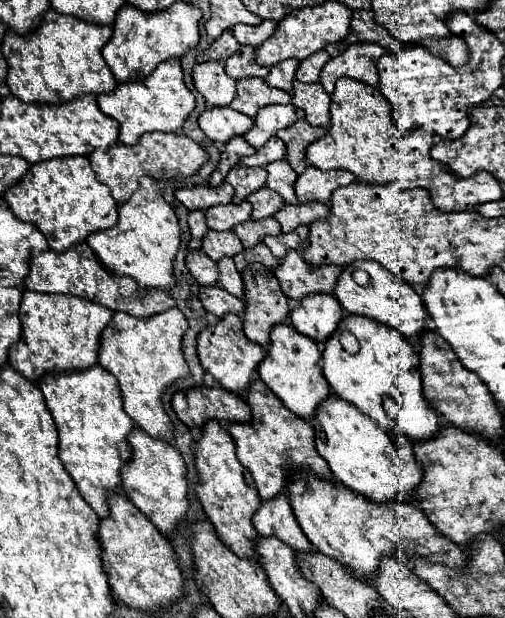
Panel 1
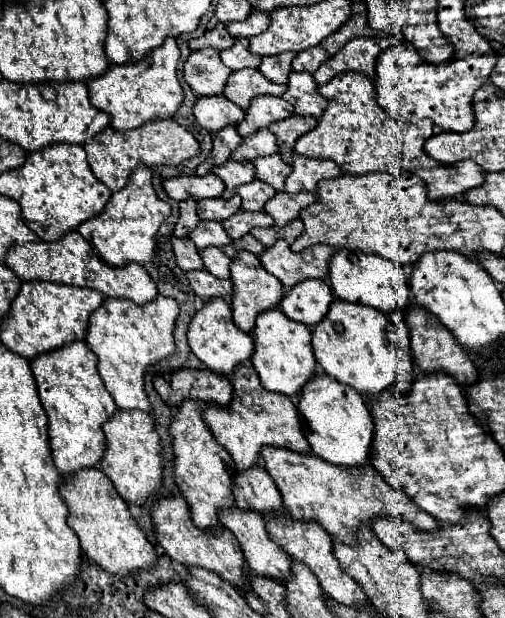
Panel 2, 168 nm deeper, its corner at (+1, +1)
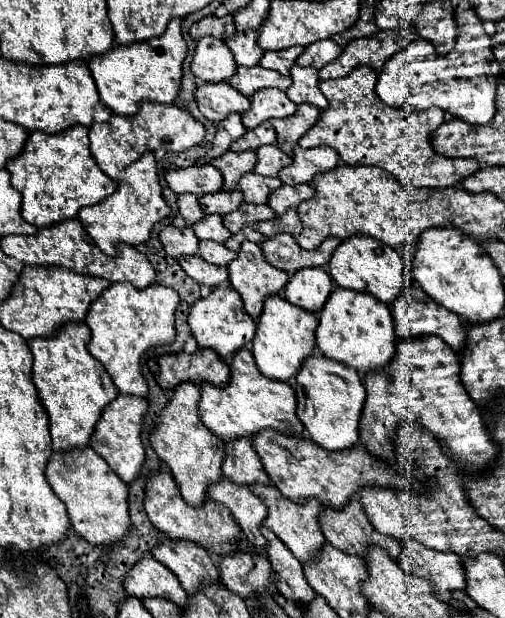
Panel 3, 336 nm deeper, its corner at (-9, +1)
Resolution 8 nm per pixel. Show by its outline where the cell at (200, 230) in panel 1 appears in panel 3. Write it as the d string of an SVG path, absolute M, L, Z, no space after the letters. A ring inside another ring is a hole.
M185 193L185 195L179 195L179 213L173 219L173 225L175 227L191 227L197 221L201 221L203 215L205 213L199 205L199 197L191 195L191 193Z

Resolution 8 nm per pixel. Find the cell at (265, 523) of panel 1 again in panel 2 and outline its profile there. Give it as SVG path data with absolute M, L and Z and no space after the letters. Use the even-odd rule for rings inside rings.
M261 463L233 477L233 495L239 509L253 509L259 513L285 511L281 493Z

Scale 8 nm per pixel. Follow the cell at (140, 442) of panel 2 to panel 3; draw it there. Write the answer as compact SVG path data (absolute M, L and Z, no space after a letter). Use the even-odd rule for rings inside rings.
M119 395L111 405L107 405L107 411L103 411L95 433L91 447L107 461L107 465L125 481L131 483L139 477L143 463L145 463L145 449L141 445L141 431L143 431L143 415L147 413L149 403L143 397L135 395Z

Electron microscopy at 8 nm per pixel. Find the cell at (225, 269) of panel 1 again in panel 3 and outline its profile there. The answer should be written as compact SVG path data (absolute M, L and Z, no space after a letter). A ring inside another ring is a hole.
M199 241L199 255L219 267L227 267L237 257L237 253L229 251L223 243L217 241Z

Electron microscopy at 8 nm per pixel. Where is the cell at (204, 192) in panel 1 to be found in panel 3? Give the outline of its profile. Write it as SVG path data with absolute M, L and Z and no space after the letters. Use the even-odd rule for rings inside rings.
M195 165L187 169L173 169L165 175L167 185L177 195L193 193L197 197L207 193L217 193L223 189L223 175L213 165Z

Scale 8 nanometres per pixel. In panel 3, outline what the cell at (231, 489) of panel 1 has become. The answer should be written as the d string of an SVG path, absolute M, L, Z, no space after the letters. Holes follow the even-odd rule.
M181 383L173 391L173 399L165 405L165 409L159 413L157 427L151 433L151 445L165 461L181 489L183 499L193 505L201 507L207 497L207 487L211 483L217 483L223 479L223 459L225 459L225 443L215 437L199 419L199 401L201 401L201 389L193 383Z

